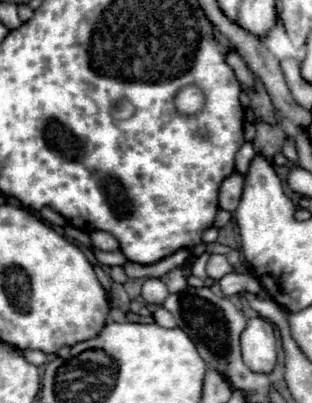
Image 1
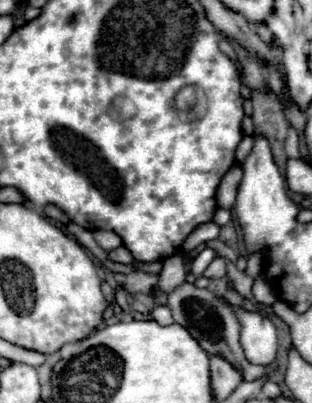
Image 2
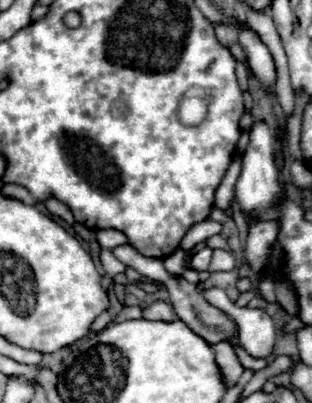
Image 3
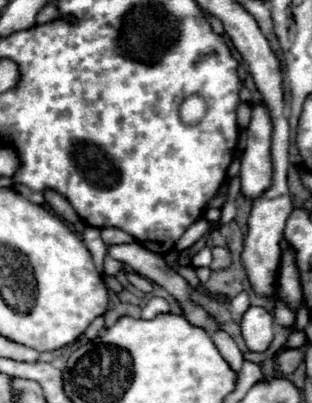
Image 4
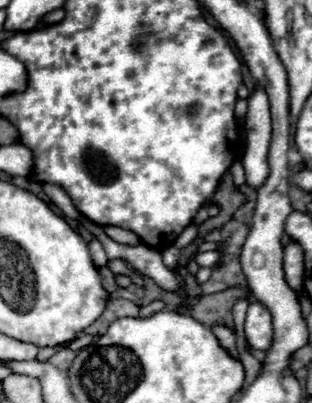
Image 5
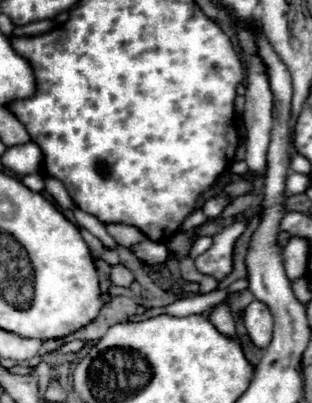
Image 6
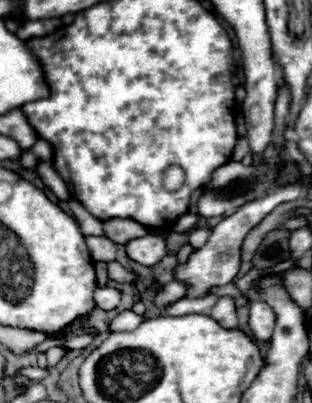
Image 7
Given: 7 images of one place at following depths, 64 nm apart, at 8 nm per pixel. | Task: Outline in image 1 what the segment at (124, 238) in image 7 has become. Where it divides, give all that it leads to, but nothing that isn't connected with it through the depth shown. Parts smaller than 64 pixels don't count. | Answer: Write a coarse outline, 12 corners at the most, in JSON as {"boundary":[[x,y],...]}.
{"boundary":[[90,232],[98,250],[108,252],[118,248],[110,232]]}

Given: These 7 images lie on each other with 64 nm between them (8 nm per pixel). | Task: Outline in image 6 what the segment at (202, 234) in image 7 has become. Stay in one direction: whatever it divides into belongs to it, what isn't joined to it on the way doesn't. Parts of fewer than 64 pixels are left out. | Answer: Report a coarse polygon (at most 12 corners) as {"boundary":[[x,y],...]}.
{"boundary":[[198,236],[189,256],[197,258],[210,248],[212,237]]}

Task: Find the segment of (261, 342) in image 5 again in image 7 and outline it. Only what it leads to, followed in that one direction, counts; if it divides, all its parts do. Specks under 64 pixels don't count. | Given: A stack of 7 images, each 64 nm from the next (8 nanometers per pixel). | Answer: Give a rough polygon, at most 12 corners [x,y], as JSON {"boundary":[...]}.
{"boundary":[[264,300],[250,304],[254,338],[270,340],[276,314]]}

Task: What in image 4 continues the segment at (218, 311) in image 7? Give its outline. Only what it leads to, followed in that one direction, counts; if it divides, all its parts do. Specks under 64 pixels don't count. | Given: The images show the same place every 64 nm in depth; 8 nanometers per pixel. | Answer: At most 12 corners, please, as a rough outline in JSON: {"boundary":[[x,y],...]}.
{"boundary":[[224,330],[212,334],[216,348],[240,372],[244,362],[240,348]]}

